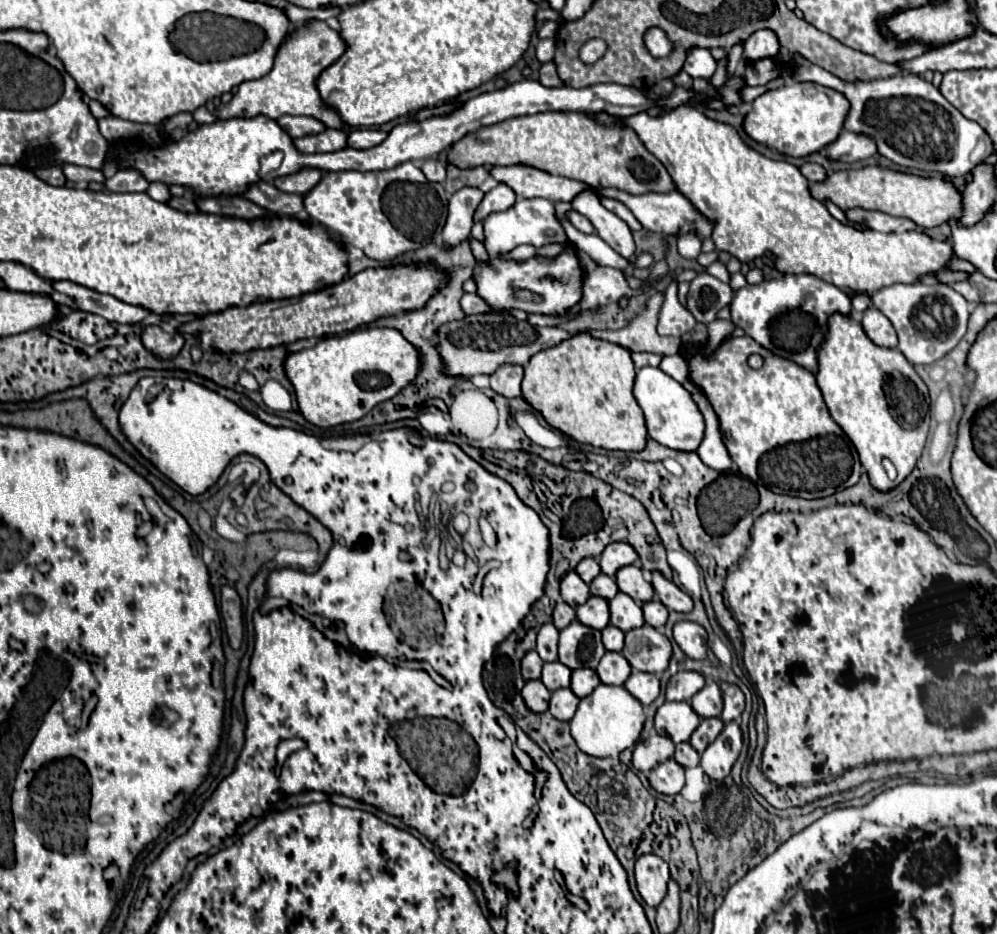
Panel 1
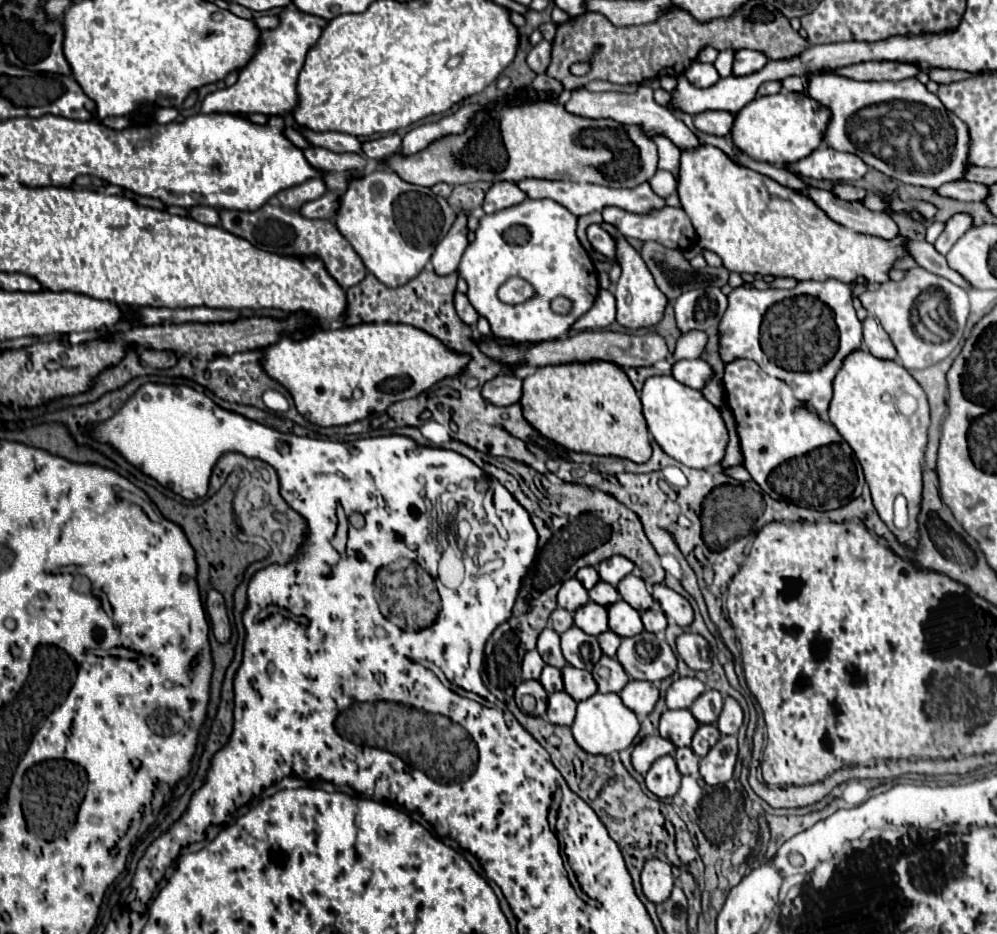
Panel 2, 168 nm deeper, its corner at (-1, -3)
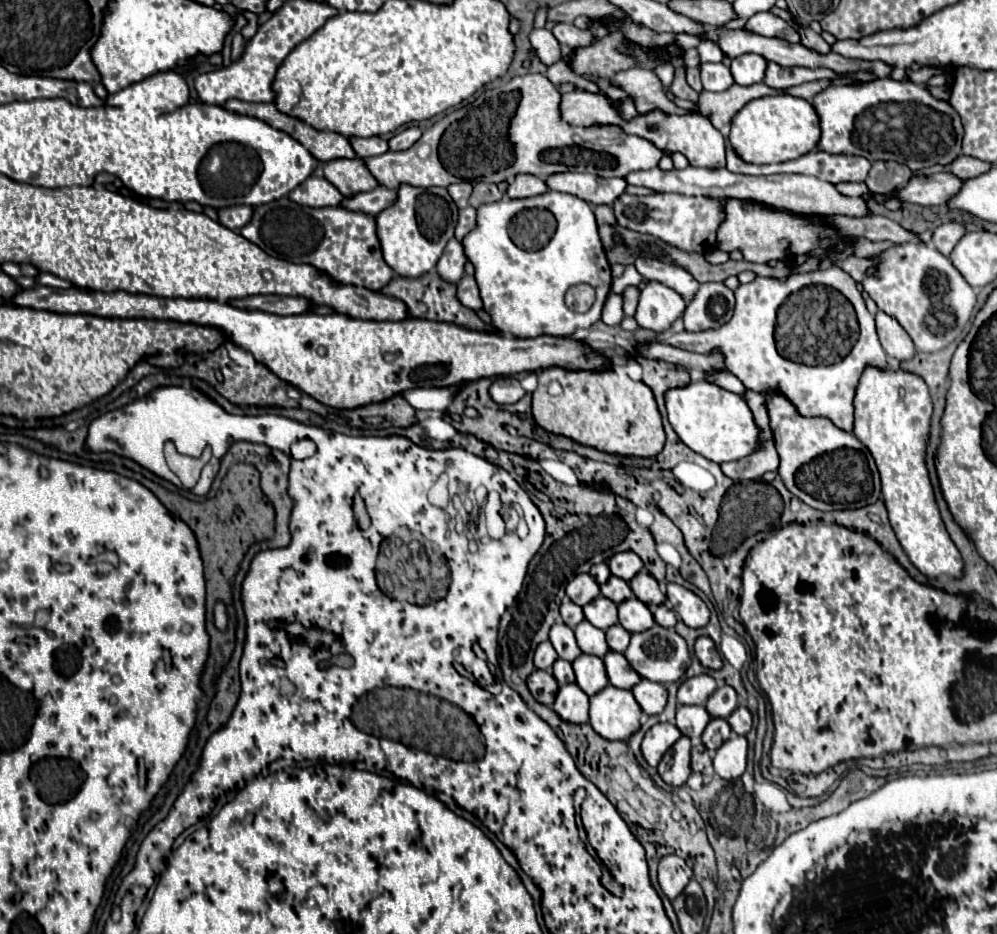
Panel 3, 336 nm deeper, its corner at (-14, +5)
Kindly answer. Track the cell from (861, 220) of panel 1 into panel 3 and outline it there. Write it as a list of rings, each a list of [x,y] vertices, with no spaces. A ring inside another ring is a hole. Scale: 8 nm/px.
[[[656,166],[652,170],[644,170],[644,172],[630,172],[624,180],[634,186],[646,186],[654,192],[676,192],[676,194],[706,196],[706,198],[716,198],[716,200],[728,200],[728,198],[754,200],[760,204],[772,204],[772,206],[780,206],[780,208],[786,208],[792,212],[802,212],[802,214],[818,214],[818,216],[832,216],[832,214],[866,216],[868,214],[866,202],[862,198],[842,196],[836,192],[836,188],[830,182],[822,182],[814,176],[804,176],[804,174],[746,176],[746,174],[734,174],[726,168],[710,170],[710,168],[688,166],[684,170],[676,170],[676,168],[662,170]]]

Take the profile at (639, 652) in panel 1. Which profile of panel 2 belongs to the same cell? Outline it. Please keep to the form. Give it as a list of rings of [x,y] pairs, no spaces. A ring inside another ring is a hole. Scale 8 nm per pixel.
[[[643,630],[637,636],[623,638],[617,660],[635,680],[663,680],[677,670],[677,658],[671,646],[657,634]]]

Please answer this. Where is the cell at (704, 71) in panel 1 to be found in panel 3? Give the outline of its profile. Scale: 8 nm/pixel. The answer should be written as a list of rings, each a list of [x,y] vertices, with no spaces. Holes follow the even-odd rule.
[[[700,64],[700,78],[704,90],[710,92],[724,92],[734,84],[730,76],[730,68],[726,68],[724,64]]]

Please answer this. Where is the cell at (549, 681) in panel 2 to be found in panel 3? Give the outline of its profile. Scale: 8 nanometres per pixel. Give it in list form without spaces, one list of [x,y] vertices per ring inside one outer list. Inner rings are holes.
[[[556,660],[554,662],[554,678],[556,682],[562,686],[562,684],[568,684],[568,682],[574,682],[574,670],[572,670],[572,664],[566,662],[566,660]]]

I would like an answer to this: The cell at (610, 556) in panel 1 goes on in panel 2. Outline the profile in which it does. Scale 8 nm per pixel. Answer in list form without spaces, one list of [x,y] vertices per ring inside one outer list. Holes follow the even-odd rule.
[[[611,556],[609,560],[603,560],[599,564],[597,572],[599,572],[601,580],[617,586],[621,582],[621,578],[625,578],[627,574],[633,572],[633,568],[635,568],[635,564],[629,558],[625,558],[625,556]]]

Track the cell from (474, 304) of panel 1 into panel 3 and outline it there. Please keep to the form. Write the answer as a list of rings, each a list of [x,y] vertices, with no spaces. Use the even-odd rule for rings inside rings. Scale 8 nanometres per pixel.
[[[464,276],[460,282],[458,282],[458,292],[456,292],[458,300],[470,308],[470,310],[480,310],[482,308],[482,300],[480,300],[480,294],[478,294],[478,286],[476,286],[476,280],[474,276]]]

